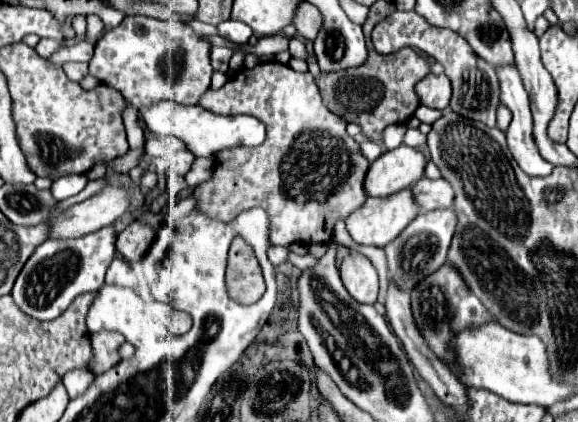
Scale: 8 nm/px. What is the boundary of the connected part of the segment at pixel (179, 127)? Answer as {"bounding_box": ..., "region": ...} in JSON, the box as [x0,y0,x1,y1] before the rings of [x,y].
{"bounding_box":[139,103,265,159],"region":[[[153,103],[149,107],[139,109],[139,119],[147,125],[147,129],[155,135],[175,135],[183,139],[189,147],[189,151],[195,157],[209,157],[213,159],[217,151],[225,147],[235,147],[235,145],[245,145],[245,147],[257,147],[265,141],[265,125],[251,117],[251,115],[231,115],[231,117],[221,117],[213,115],[211,111],[203,109],[201,105],[179,105],[179,103]]]}

